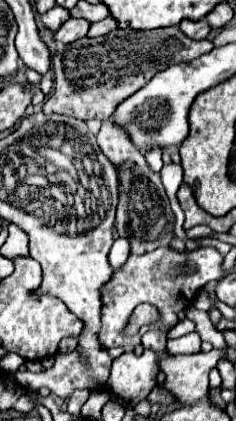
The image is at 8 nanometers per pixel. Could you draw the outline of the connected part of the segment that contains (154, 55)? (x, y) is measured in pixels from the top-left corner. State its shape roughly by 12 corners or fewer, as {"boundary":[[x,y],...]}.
{"boundary":[[116,28],[52,56],[42,112],[108,120],[156,72],[212,48]]}

